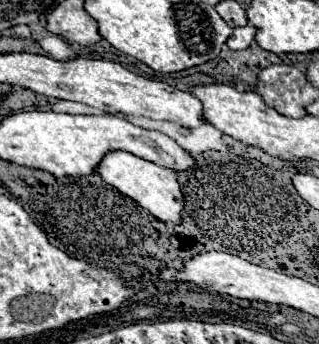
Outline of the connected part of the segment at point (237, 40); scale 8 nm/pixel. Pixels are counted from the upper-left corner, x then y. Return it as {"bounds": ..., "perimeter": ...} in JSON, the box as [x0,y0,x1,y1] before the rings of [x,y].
{"bounds":[227,25,255,49],"perimeter":[[[245,25],[245,27],[235,27],[231,37],[227,39],[227,47],[229,49],[247,49],[253,39],[255,39],[255,27],[253,25]]]}

